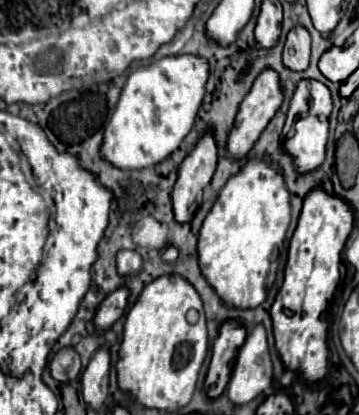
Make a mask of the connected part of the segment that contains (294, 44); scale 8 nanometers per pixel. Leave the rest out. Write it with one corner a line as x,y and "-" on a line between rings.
298,26
288,32
282,62
288,70
302,72
308,68
308,60
310,60
310,34

